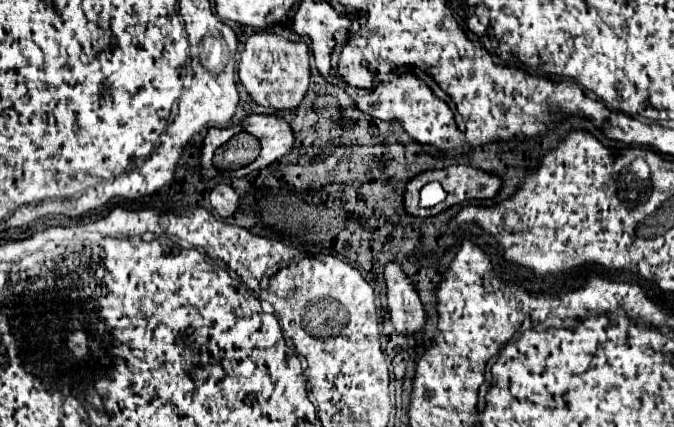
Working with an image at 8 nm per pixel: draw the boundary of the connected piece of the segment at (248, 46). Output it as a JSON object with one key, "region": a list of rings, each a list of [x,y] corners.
{"region":[[[255,32],[245,42],[239,64],[239,80],[257,104],[273,110],[291,110],[301,104],[309,88],[309,58],[311,56],[305,42],[291,42],[281,34]]]}

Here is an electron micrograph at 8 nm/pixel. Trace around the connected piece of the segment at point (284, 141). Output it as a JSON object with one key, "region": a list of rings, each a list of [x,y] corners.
{"region":[[[251,114],[243,120],[241,128],[257,136],[261,142],[261,154],[255,158],[255,162],[243,168],[243,174],[269,166],[285,152],[289,152],[295,144],[295,134],[291,126],[279,114]]]}

